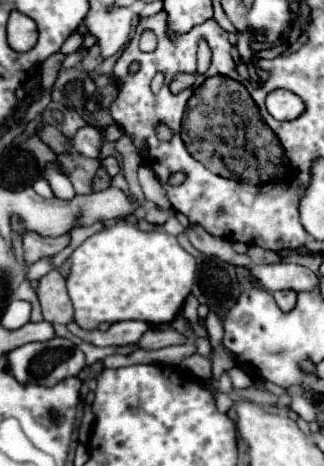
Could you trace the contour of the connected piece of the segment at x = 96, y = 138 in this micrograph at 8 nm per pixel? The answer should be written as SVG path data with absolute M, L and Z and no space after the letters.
M94 125L82 127L72 139L74 153L80 153L84 157L98 157L100 147L102 147L102 133Z

